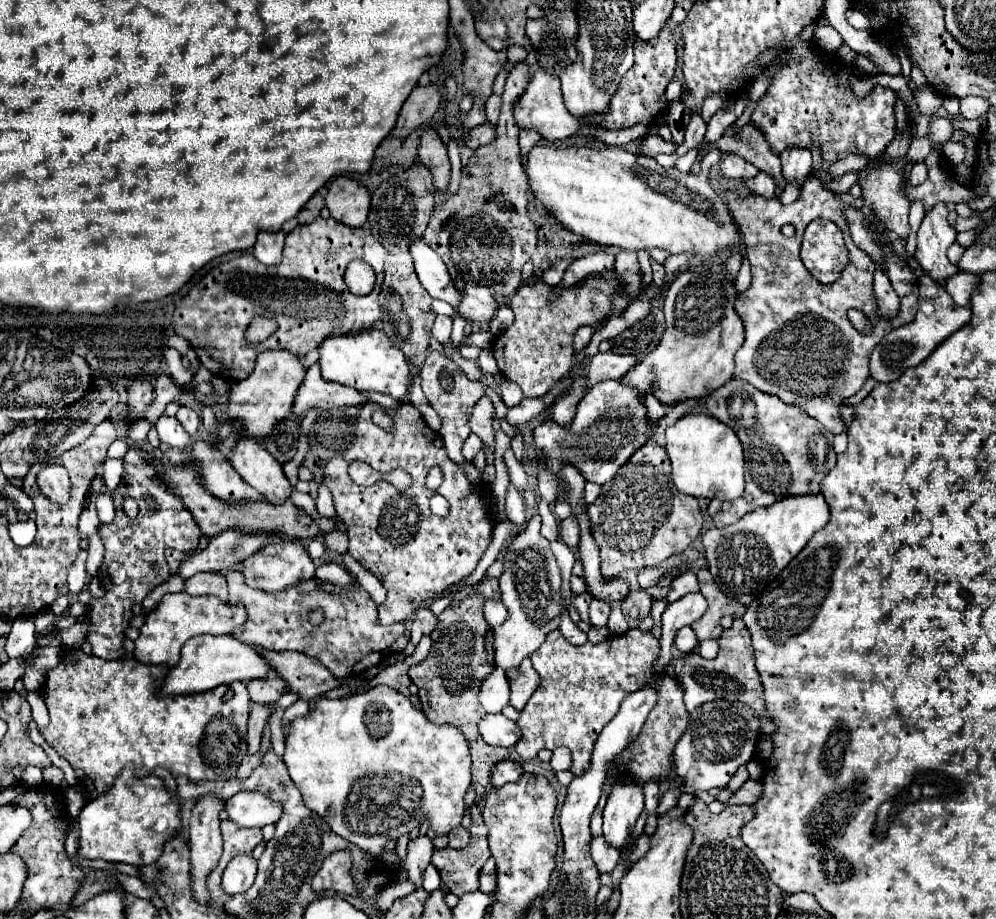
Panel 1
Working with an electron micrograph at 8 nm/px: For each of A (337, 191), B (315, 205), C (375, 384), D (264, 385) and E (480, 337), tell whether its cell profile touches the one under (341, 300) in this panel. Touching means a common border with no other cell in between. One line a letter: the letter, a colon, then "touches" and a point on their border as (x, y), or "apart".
A: touches (345, 223)
B: touches (309, 223)
C: touches (330, 336)
D: touches (266, 350)
E: apart

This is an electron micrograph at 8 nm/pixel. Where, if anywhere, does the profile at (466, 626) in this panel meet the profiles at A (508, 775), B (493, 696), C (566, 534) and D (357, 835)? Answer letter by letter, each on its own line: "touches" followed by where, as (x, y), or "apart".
A: touches (495, 765)
B: touches (480, 688)
C: apart
D: touches (460, 731)

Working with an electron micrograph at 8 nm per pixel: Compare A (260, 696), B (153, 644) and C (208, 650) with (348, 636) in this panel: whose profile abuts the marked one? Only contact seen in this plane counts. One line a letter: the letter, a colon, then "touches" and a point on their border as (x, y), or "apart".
A: apart
B: touches (246, 615)
C: touches (241, 640)

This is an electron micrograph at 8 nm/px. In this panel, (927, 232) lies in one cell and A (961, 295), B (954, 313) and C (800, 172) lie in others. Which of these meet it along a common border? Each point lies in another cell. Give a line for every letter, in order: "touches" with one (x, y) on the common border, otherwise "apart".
A: touches (950, 276)
B: touches (934, 278)
C: apart

